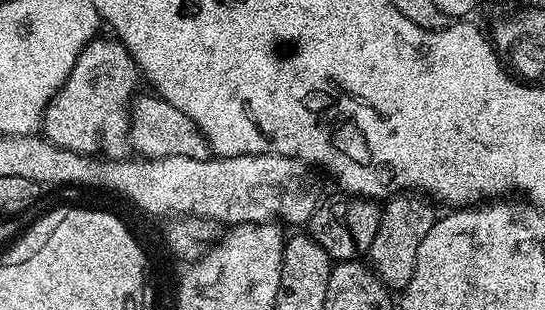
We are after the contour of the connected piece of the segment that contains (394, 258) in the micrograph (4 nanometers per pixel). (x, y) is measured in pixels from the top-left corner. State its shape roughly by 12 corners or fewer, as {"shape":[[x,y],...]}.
{"shape":[[426,197],[386,199],[369,262],[392,291],[413,280],[437,217]]}

